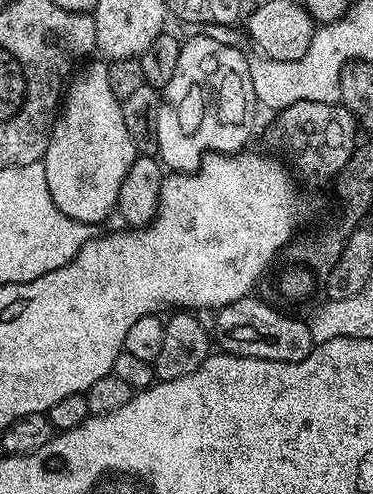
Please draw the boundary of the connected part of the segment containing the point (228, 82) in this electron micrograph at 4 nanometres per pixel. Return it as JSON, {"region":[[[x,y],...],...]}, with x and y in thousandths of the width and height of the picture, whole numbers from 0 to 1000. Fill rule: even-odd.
{"region":[[[509,75],[488,83],[483,119],[472,126],[472,146],[429,184],[418,273],[432,332],[469,350],[525,350],[542,322],[558,310],[643,310],[662,300],[670,259],[681,253],[686,206],[668,148],[627,148],[627,99],[592,91],[574,75]]]}

